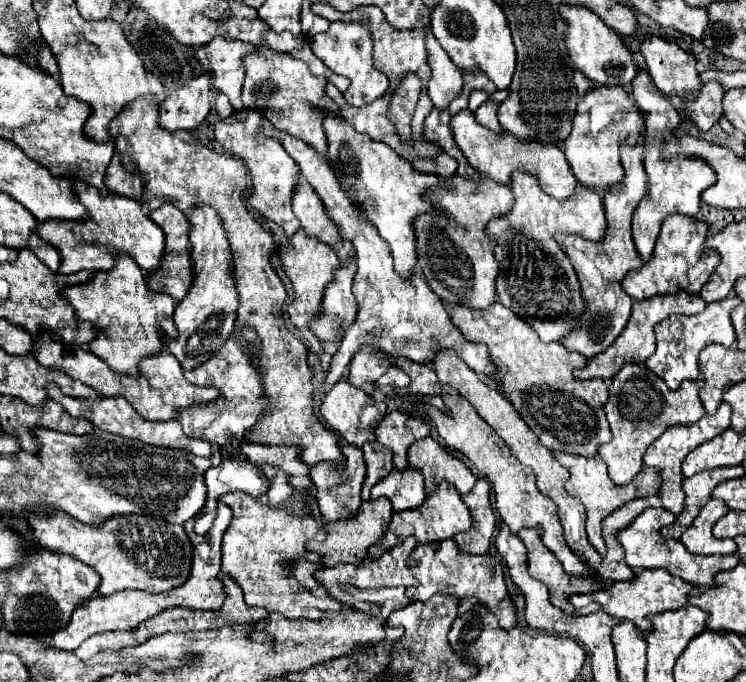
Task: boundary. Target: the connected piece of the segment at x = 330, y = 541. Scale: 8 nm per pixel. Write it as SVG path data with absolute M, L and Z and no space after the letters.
M380 496L376 500L362 502L362 506L356 510L356 514L352 514L342 524L324 524L322 528L326 532L326 540L320 544L314 544L312 550L320 556L324 566L336 566L340 562L358 564L368 554L368 548L382 538L384 530L388 530L390 518L392 518L392 502L388 502L388 498Z

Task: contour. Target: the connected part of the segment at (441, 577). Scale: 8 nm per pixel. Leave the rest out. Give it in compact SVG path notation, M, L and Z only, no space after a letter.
M452 538L448 542L432 542L432 544L418 542L416 548L412 550L412 554L408 556L408 570L414 574L414 578L420 584L416 588L416 592L422 592L422 598L418 598L418 600L426 600L428 596L432 596L436 592L456 594L460 598L474 596L496 614L496 618L504 630L514 628L516 608L506 590L504 566L494 556L490 556L490 554L476 556L476 554L462 552Z

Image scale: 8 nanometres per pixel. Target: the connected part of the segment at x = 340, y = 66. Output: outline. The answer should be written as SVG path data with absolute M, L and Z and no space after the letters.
M332 22L330 28L322 34L312 36L312 50L314 54L336 74L346 76L350 80L350 88L344 92L344 98L350 106L366 106L380 98L388 90L388 78L378 72L372 64L372 40L368 30L360 24L344 24L344 22Z

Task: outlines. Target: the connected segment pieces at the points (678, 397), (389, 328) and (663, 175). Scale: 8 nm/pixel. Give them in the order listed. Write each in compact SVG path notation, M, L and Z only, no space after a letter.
M626 364L610 384L610 398L604 406L610 422L612 440L600 446L600 458L608 464L608 474L616 484L630 484L644 466L646 448L662 436L670 426L684 426L698 422L706 410L698 396L704 380L686 380L678 390L668 390L666 382L658 378L644 364Z
M264 128L262 134L268 138L276 138L284 146L284 150L296 160L296 164L302 170L302 176L308 180L308 184L324 202L330 218L340 224L340 234L344 234L344 238L352 242L356 252L358 270L352 290L356 294L358 314L354 324L346 330L342 344L332 358L332 366L326 376L326 386L332 386L344 378L346 364L356 354L356 350L360 350L362 344L380 348L394 358L408 358L416 364L432 364L440 350L454 350L458 358L462 358L466 366L470 366L474 372L500 384L502 378L490 360L488 348L484 344L474 344L464 340L462 332L452 324L450 314L446 312L440 298L436 298L436 294L430 290L430 286L418 274L410 282L406 282L396 274L392 266L392 256L388 254L388 244L380 238L380 234L376 234L374 226L368 226L368 222L364 222L364 216L358 214L354 202L348 196L344 196L344 190L340 182L336 182L336 176L332 174L328 160L316 154L304 140L294 138L288 132L280 132L276 128L274 130Z
M642 68L640 72L642 74L636 76L636 80L632 80L632 94L634 94L638 110L642 110L646 114L644 168L648 174L648 194L642 198L642 202L638 204L638 208L634 212L632 226L636 226L636 232L632 236L636 242L636 250L640 252L642 260L646 262L652 256L654 242L658 238L664 216L674 214L674 212L680 212L686 216L696 216L700 210L700 194L702 194L702 190L706 190L708 186L712 186L716 182L716 172L700 156L678 154L672 158L664 158L662 146L680 126L680 114L678 114L676 106L656 90L656 86L654 86L652 78L648 78L646 70Z

